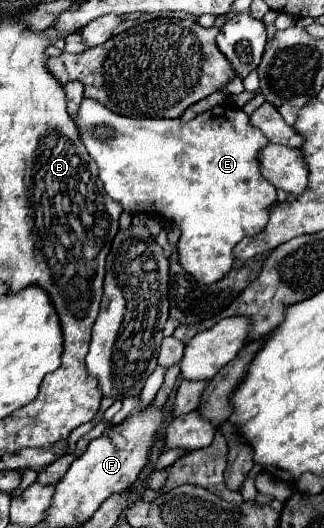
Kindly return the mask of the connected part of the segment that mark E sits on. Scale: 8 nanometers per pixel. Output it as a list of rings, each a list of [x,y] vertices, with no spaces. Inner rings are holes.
[[[85,98],[73,120],[79,126],[87,152],[97,162],[105,192],[129,214],[155,214],[175,222],[181,230],[177,242],[177,248],[181,246],[181,266],[199,282],[211,284],[223,278],[235,262],[233,248],[237,242],[245,236],[259,234],[267,226],[271,206],[277,202],[277,190],[259,170],[259,152],[269,140],[249,122],[249,116],[241,108],[215,106],[185,122],[181,118],[127,118]]]

